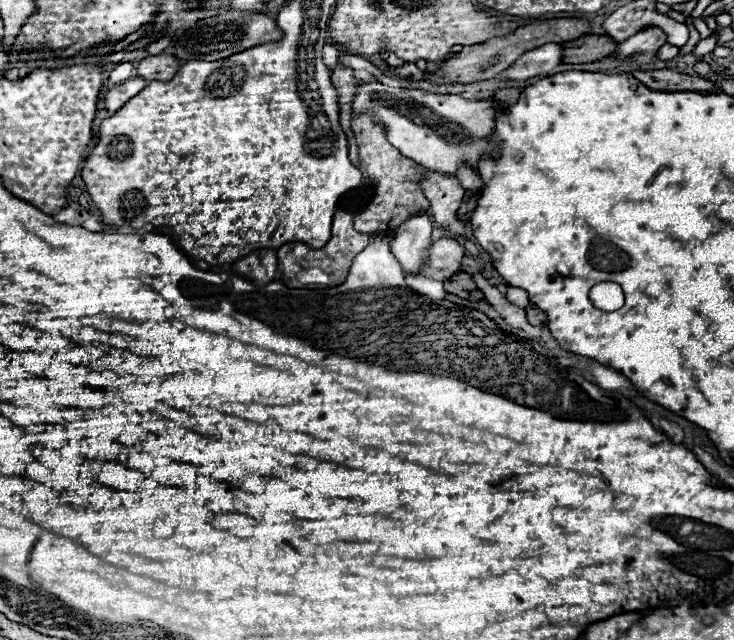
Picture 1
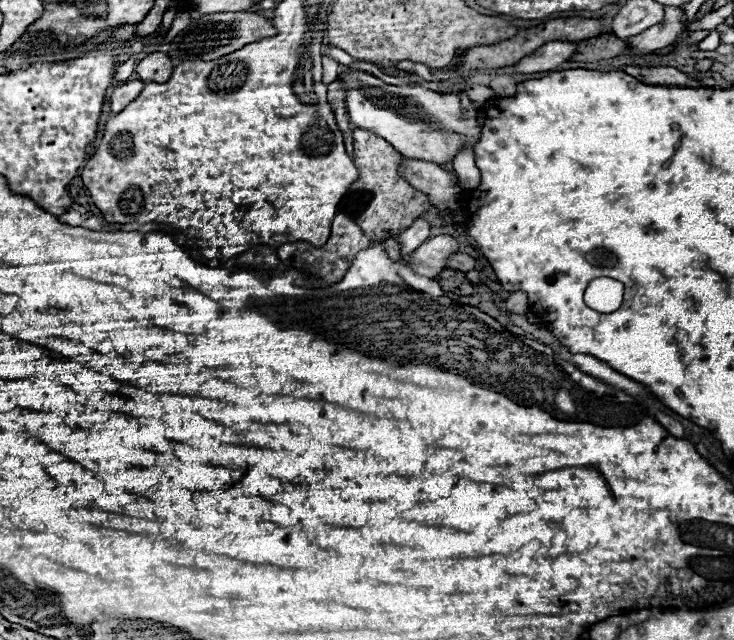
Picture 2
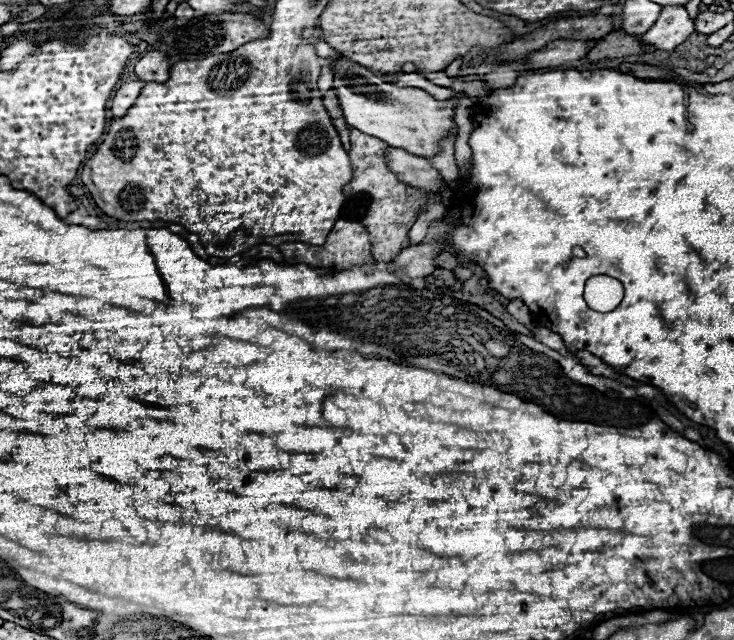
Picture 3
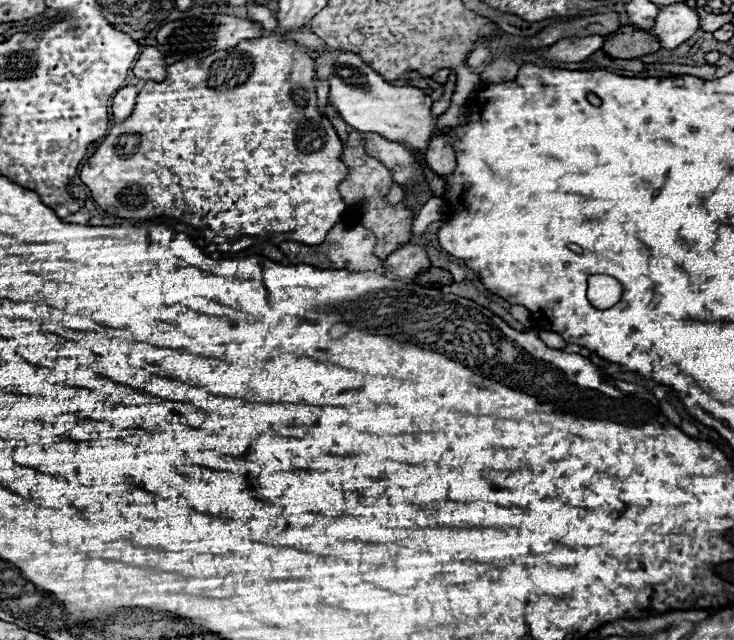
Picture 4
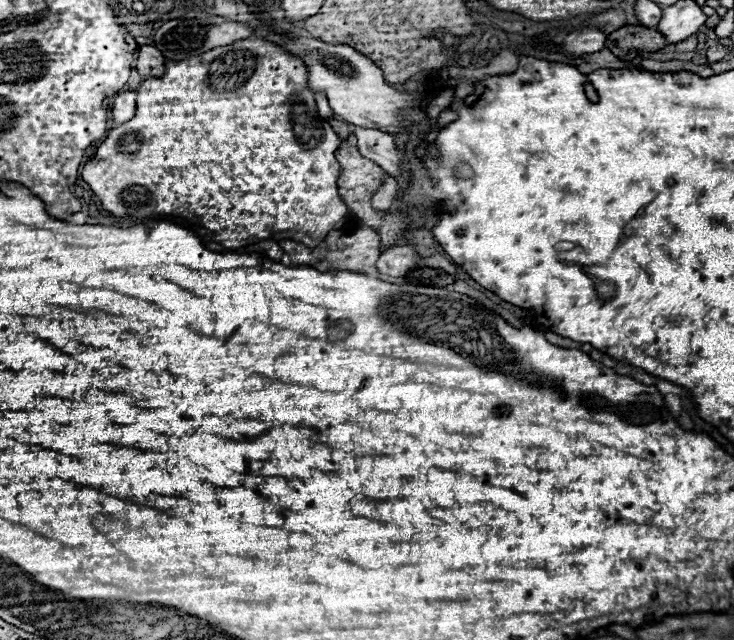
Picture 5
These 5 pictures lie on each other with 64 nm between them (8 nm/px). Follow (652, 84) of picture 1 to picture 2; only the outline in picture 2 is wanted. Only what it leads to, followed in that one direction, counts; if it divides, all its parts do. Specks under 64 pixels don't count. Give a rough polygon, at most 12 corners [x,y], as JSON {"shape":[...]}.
{"shape":[[626,66],[626,74],[652,86],[700,88],[684,72],[660,66]]}

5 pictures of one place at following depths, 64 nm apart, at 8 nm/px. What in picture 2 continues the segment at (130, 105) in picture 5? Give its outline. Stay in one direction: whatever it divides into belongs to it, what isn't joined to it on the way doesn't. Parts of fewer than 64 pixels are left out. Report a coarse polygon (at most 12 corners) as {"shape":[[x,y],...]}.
{"shape":[[142,80],[120,84],[110,96],[110,110],[118,114],[144,88]]}

